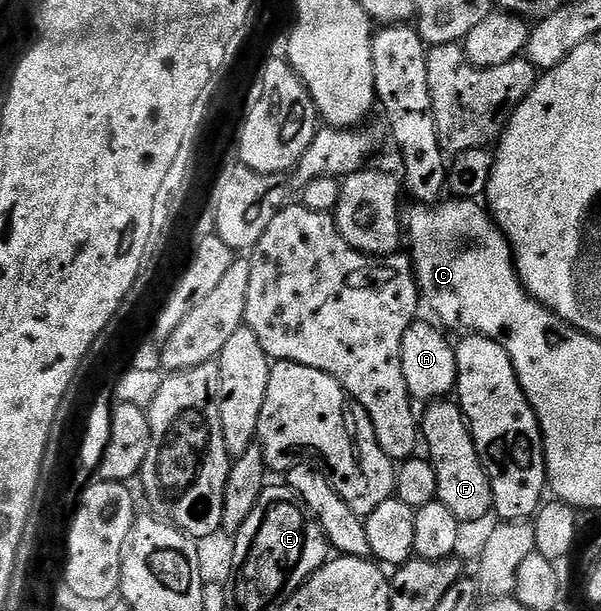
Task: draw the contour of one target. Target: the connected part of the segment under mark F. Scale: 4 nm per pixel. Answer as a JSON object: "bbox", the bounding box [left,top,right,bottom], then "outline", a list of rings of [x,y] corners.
{"bbox":[420,398,494,526],"outline":[[[443,398],[427,408],[430,409],[420,416],[420,432],[424,437],[424,448],[430,451],[428,459],[436,470],[438,501],[456,514],[459,524],[469,526],[491,515],[494,495],[490,479],[474,445],[466,415],[457,403],[453,399]]]}

